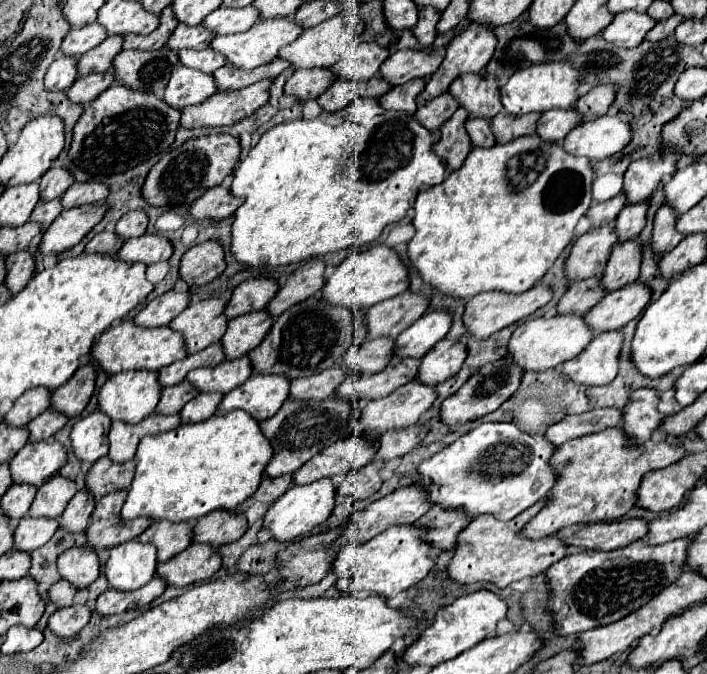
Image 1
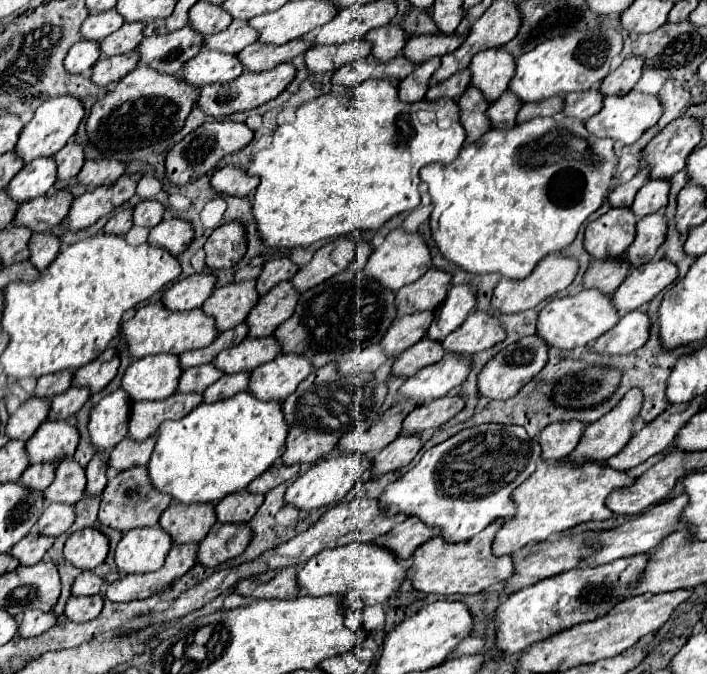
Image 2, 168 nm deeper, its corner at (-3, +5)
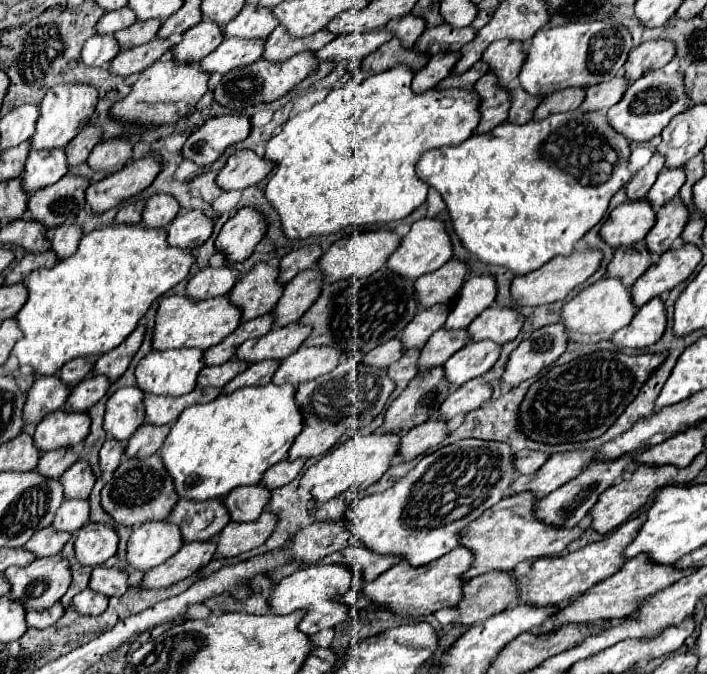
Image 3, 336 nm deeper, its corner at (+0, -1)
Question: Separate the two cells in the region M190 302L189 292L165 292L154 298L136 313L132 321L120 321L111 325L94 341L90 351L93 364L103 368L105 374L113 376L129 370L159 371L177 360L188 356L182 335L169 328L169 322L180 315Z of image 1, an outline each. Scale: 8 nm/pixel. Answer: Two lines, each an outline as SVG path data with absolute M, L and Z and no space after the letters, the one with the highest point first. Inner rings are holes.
M165 292L159 298L154 298L139 310L134 316L132 323L141 328L158 328L168 326L169 322L180 315L190 302L189 292Z
M120 321L111 325L94 341L90 351L93 364L103 368L105 374L113 376L129 370L159 371L177 360L188 356L182 335L168 326L158 328L141 328L132 321Z

